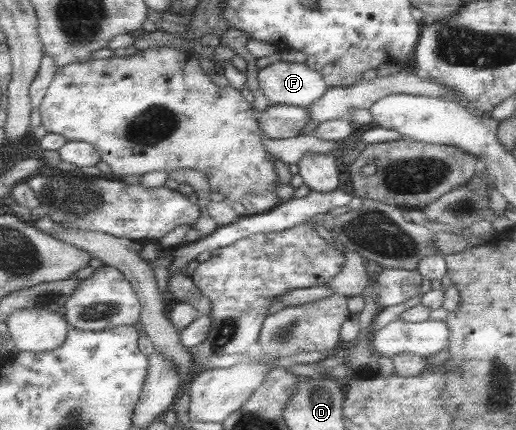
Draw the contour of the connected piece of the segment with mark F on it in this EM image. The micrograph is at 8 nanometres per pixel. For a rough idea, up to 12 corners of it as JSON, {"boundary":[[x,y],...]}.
{"boundary":[[304,63],[259,71],[268,106],[309,108],[329,89]]}

